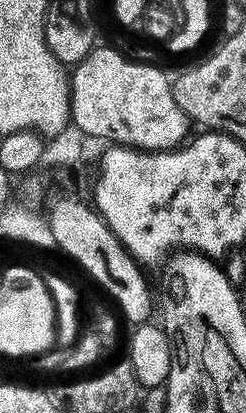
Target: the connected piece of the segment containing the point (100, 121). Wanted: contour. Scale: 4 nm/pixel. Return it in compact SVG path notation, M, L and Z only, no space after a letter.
M94 47L78 65L72 66L69 77L69 116L71 124L85 133L86 138L98 137L104 143L128 145L138 151L176 149L191 133L189 116L181 110L179 103L175 103L170 74L165 74L153 65L144 65L141 61L128 61L123 54L101 47Z

